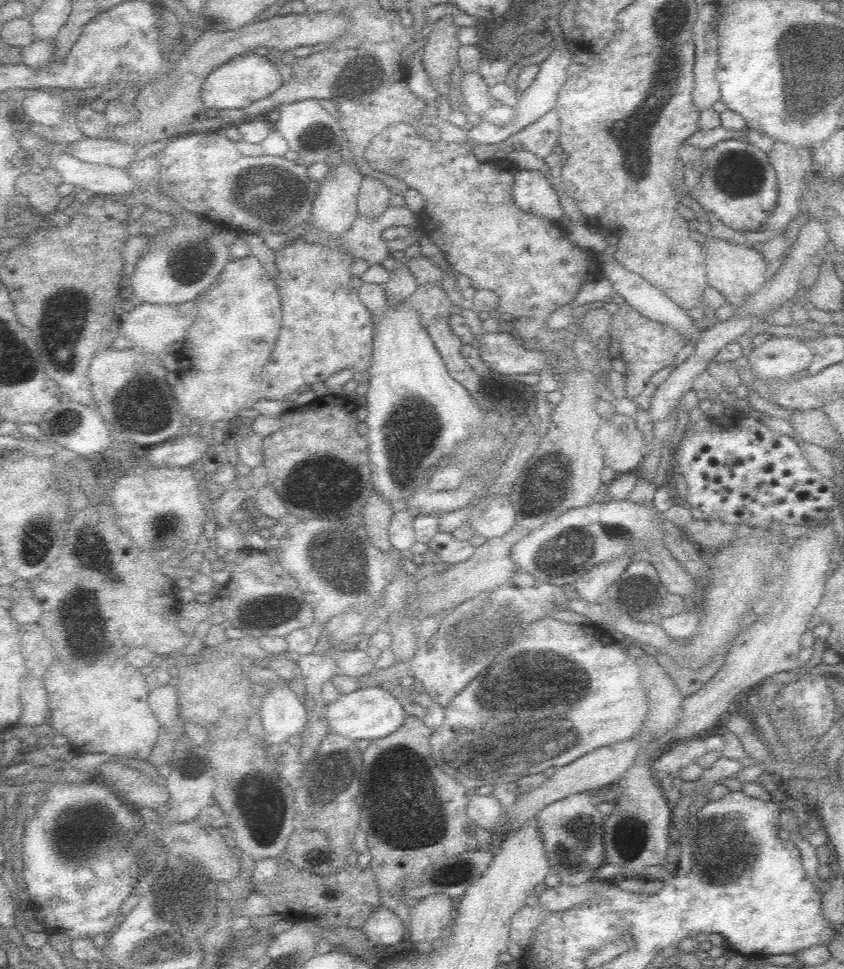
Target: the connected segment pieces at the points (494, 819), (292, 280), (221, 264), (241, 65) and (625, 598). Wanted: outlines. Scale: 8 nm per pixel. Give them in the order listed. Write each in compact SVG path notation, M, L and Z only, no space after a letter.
M475 794L467 804L467 814L476 825L494 832L503 823L506 808L492 794Z
M291 240L276 252L279 276L274 280L282 296L282 330L260 376L258 391L262 398L283 400L291 392L308 389L316 382L325 382L329 376L344 368L351 368L356 373L368 372L373 358L375 324L368 307L360 304L357 290L350 286L350 265L353 260L346 250L308 240Z
M198 219L177 220L174 226L165 228L154 235L145 248L145 252L137 259L134 272L131 275L133 294L142 302L152 304L180 304L188 302L205 294L208 288L221 275L226 264L232 260L230 248L224 243L221 229L208 225Z
M252 52L244 53L227 60L205 78L200 98L207 109L216 108L220 112L231 108L245 109L255 100L272 94L282 83L276 60L268 60Z
M642 557L631 561L620 578L610 585L606 595L616 610L642 623L658 624L662 621L658 605L668 593L655 566Z

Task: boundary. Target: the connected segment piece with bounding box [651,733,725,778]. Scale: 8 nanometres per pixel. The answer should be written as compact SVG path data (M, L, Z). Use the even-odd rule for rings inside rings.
M721 733L706 738L694 735L689 739L676 740L664 750L662 756L651 762L651 766L654 772L665 771L669 778L677 776L685 767L696 764L700 756L709 750L723 750L724 745L725 738Z

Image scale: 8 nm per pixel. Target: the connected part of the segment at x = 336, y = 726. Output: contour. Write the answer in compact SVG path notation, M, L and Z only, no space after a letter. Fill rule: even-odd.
M390 686L378 687L359 687L350 694L342 694L336 702L326 707L326 724L330 725L330 731L346 738L354 740L381 739L395 730L398 730L406 716L408 715L404 708L404 702L394 696ZM390 690L390 692L388 692Z

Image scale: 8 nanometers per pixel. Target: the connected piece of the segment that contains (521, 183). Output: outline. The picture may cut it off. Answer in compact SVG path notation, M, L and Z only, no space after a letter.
M545 169L520 170L515 179L512 197L522 210L546 216L557 223L565 221L555 186Z

